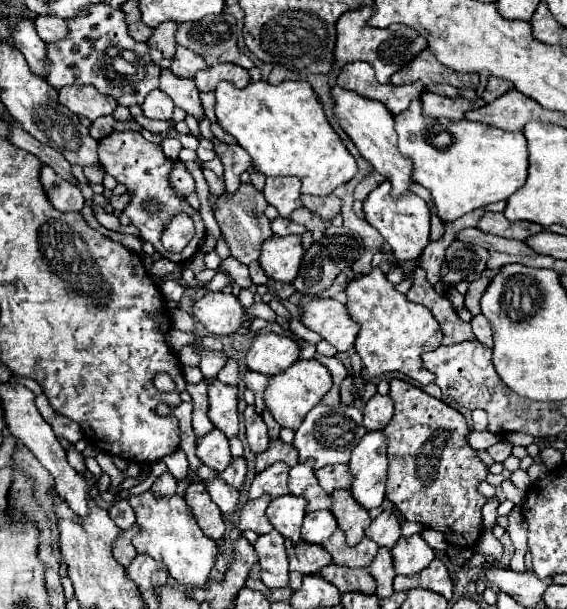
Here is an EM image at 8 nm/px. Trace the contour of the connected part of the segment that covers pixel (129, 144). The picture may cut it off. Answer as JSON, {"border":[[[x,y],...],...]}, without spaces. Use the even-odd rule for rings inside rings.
{"border":[[[112,131],[108,137],[100,139],[98,157],[100,157],[100,165],[106,169],[108,175],[112,175],[118,183],[126,185],[130,193],[134,191],[134,197],[128,203],[128,207],[124,209],[124,213],[130,217],[132,225],[138,227],[138,231],[142,233],[142,239],[150,241],[154,245],[154,249],[170,261],[176,261],[176,263],[188,261],[198,251],[200,241],[206,235],[206,229],[204,229],[202,217],[182,197],[178,197],[176,191],[168,185],[168,173],[172,169],[172,161],[164,155],[162,147],[146,141],[140,135],[140,131]],[[178,213],[188,213],[192,217],[192,221],[196,221],[196,235],[190,241],[190,245],[186,245],[186,249],[176,255],[176,253],[170,253],[162,247],[160,235],[162,235],[164,227],[168,225],[168,221],[172,217],[176,217]]]}

